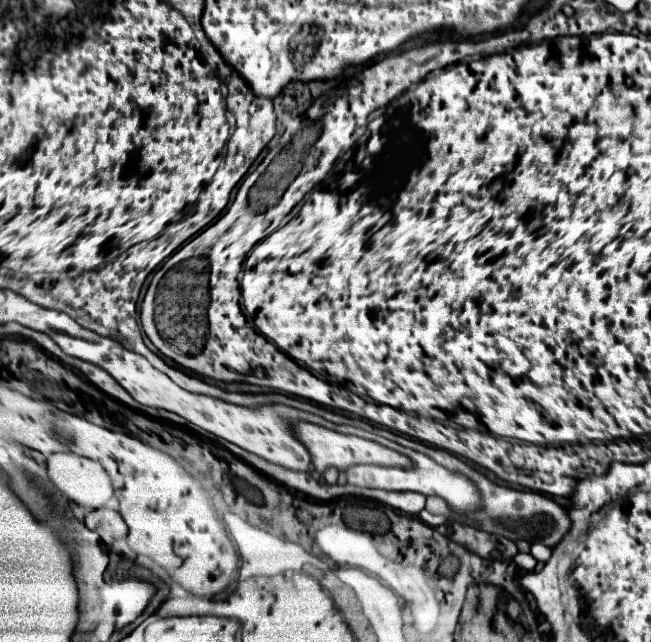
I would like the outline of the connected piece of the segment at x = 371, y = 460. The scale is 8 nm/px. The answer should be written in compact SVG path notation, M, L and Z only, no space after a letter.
M298 422L294 424L294 430L298 434L298 438L308 446L310 456L312 456L312 464L316 466L318 472L324 472L328 466L334 466L338 470L354 466L354 464L380 464L380 466L408 466L410 460L390 448L384 448L376 442L358 438L358 436L344 436L332 430L326 430L322 426L314 426L314 424L306 424L306 422Z

